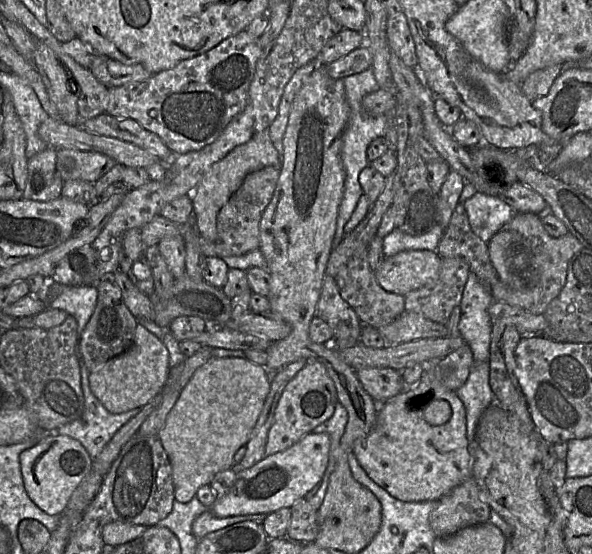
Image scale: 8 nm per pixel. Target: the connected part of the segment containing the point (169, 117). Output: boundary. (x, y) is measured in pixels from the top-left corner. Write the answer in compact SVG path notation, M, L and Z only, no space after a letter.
M243 30L226 38L209 51L184 60L142 82L109 88L105 111L117 118L137 121L143 128L159 136L175 156L200 150L214 142L229 122L245 109L248 103L249 87L262 53L263 48L259 38Z

